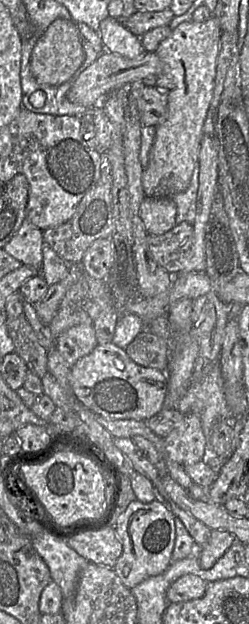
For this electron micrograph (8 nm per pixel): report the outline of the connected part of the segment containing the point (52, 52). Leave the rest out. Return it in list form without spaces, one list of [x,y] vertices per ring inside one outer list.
[[[71,18],[54,20],[38,37],[31,53],[29,68],[40,84],[60,86],[71,81],[85,60],[78,24]]]

